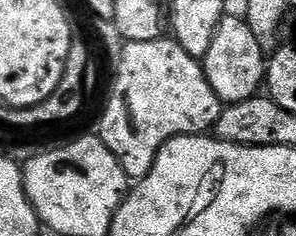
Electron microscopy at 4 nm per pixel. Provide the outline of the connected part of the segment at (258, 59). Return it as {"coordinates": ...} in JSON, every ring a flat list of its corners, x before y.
{"coordinates":[[226,16,222,18,215,38,211,40,211,48,207,48,203,59,203,69,215,96,222,103,232,104,248,98,258,97,260,88,265,82,267,54,262,50,259,40,255,40,255,32,251,32,249,23,244,17]]}

